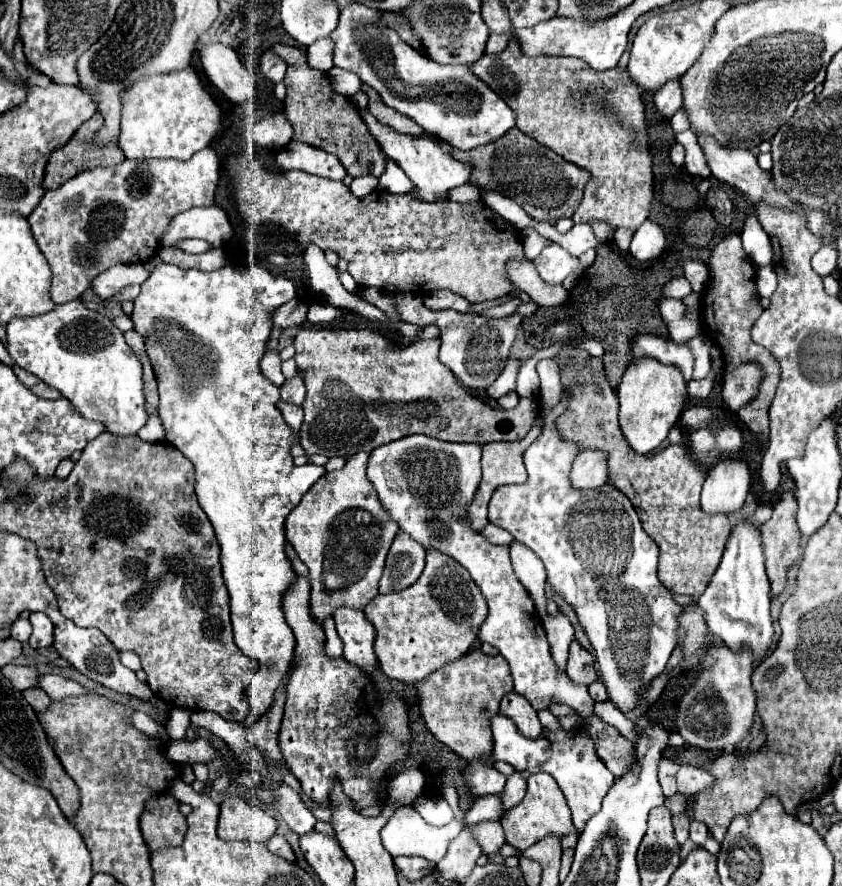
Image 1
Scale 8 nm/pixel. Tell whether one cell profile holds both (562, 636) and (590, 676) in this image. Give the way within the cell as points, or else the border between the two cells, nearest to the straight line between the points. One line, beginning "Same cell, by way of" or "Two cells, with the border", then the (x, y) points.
Two cells, with the border (565, 670), (567, 668), (569, 647), (571, 646), (571, 643), (573, 642), (574, 638)

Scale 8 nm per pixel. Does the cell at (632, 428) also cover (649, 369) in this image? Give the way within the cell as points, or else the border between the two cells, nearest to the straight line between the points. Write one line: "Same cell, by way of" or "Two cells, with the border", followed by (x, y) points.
Same cell, by way of (651, 404)

